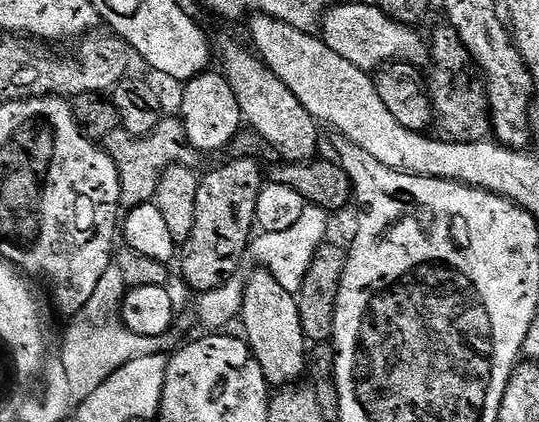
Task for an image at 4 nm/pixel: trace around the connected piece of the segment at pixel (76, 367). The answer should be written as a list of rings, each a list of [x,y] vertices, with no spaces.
[[[115,262],[110,263],[108,269],[104,270],[95,293],[67,323],[69,326],[64,334],[62,348],[58,350],[58,356],[66,369],[70,402],[73,405],[82,404],[116,370],[128,365],[129,362],[173,353],[182,340],[178,331],[188,332],[196,326],[195,315],[188,312],[188,314],[179,313],[175,319],[175,328],[162,335],[140,335],[128,330],[121,321],[122,302],[127,291],[128,287],[120,266]]]

